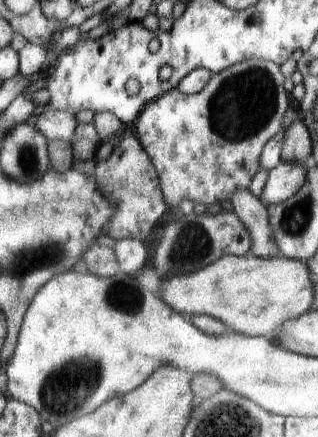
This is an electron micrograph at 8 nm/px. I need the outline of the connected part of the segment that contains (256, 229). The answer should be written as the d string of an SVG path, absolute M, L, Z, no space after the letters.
M236 190L231 195L231 203L235 209L236 215L244 221L248 231L251 234L251 251L250 254L259 258L276 258L280 255L271 223L268 221L267 207L261 202L260 198L252 195L249 190Z

